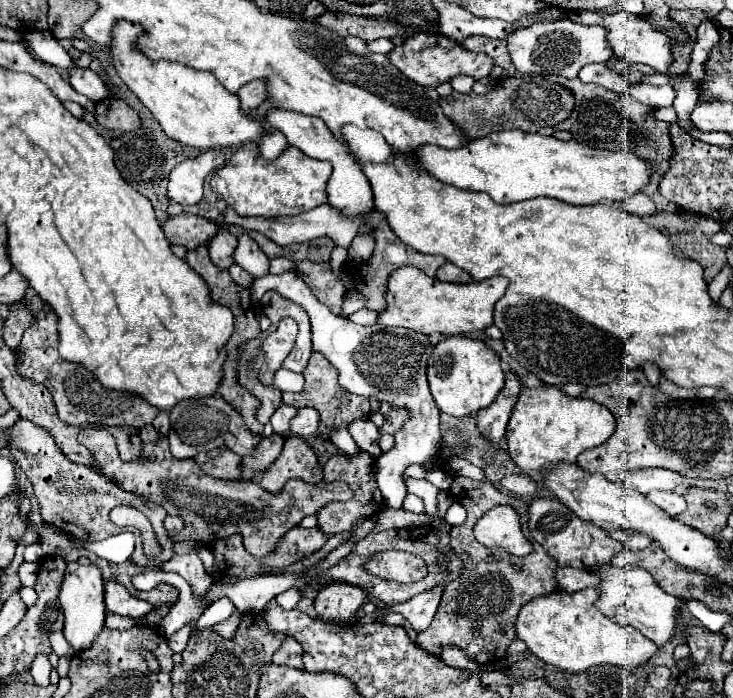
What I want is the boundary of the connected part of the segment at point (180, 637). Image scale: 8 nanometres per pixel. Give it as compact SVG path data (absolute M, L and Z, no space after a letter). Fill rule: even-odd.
M181 628L177 634L173 634L167 642L169 642L169 648L173 650L173 653L181 653L181 650L187 646L187 638L189 638L189 632L191 628Z

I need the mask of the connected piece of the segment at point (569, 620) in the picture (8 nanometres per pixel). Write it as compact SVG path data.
M585 588L579 592L555 590L551 594L537 596L523 604L515 622L515 634L527 644L527 650L533 656L565 672L583 672L597 664L617 664L627 672L635 672L639 666L645 666L657 652L657 646L635 628L621 626L603 616L593 606L595 600L595 588Z

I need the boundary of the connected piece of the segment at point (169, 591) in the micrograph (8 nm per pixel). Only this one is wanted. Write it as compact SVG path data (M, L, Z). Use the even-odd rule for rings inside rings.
M131 584L131 594L137 594L139 598L143 598L143 600L147 600L149 604L153 604L153 606L161 606L161 604L165 604L165 602L175 602L177 600L177 590L171 586L171 584L159 584L157 588L153 588L151 592L137 592L135 588L133 588L133 584Z

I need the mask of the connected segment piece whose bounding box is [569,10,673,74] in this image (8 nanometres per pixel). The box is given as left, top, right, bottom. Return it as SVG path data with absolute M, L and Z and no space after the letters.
M585 10L585 12L573 12L573 14L569 14L569 18L579 24L587 24L587 26L599 24L599 26L609 28L609 44L619 58L625 58L633 64L651 66L657 74L669 74L669 66L673 64L673 52L671 52L669 38L665 34L653 30L653 26L645 24L645 20L641 20L639 16L627 14L623 10L615 12L615 14L601 14L601 12L587 12Z

